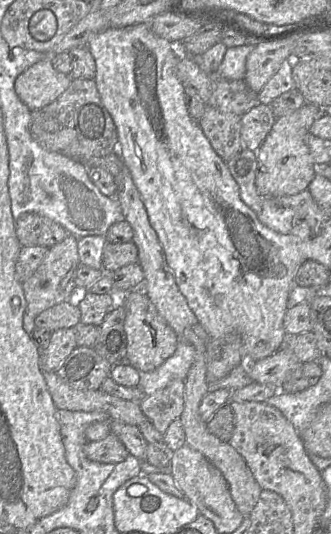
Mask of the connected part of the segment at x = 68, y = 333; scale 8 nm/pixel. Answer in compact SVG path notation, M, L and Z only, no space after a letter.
M76 328L53 331L49 344L40 352L42 370L57 371L76 347Z

